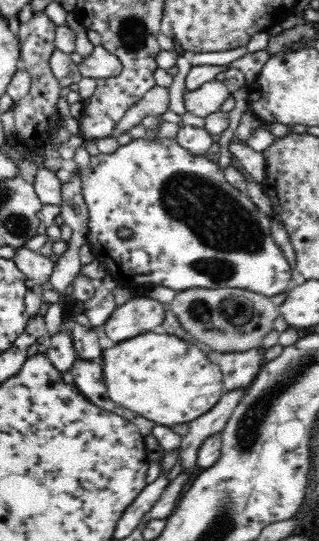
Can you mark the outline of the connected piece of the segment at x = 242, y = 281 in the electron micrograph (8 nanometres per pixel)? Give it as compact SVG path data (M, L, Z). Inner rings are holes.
M176 137L132 138L113 153L92 156L82 178L89 209L88 244L121 289L158 285L180 292L228 287L271 298L293 286L290 265L272 239L270 218L226 180L218 162L207 154L192 154ZM120 229L128 229L130 235L120 237Z

